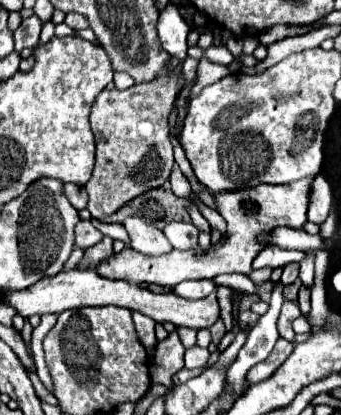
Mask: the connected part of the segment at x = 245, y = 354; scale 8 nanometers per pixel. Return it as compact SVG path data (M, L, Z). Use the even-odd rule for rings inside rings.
M275 283L275 291L271 293L271 305L269 311L261 317L261 321L257 323L257 329L253 329L247 337L247 343L241 347L235 363L229 367L227 371L227 385L231 383L233 387L241 387L243 377L247 375L247 371L265 361L267 355L271 353L275 341L279 339L277 335L277 317L283 305L283 285Z

